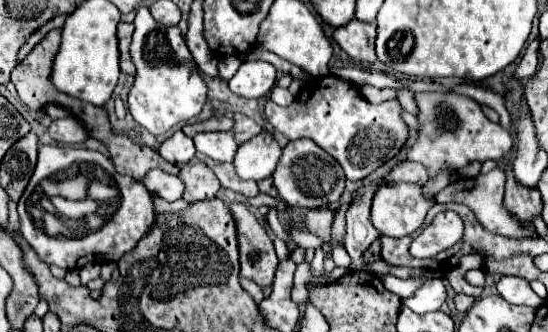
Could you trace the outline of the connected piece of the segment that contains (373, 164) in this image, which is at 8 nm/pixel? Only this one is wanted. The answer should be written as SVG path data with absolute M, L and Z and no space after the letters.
M335 75L311 79L311 83L305 85L297 99L287 107L273 101L265 103L265 117L279 133L283 133L287 139L312 139L337 159L349 181L365 179L403 149L409 139L409 127L401 113L403 109L397 99L371 105L363 99L353 83L347 83Z

